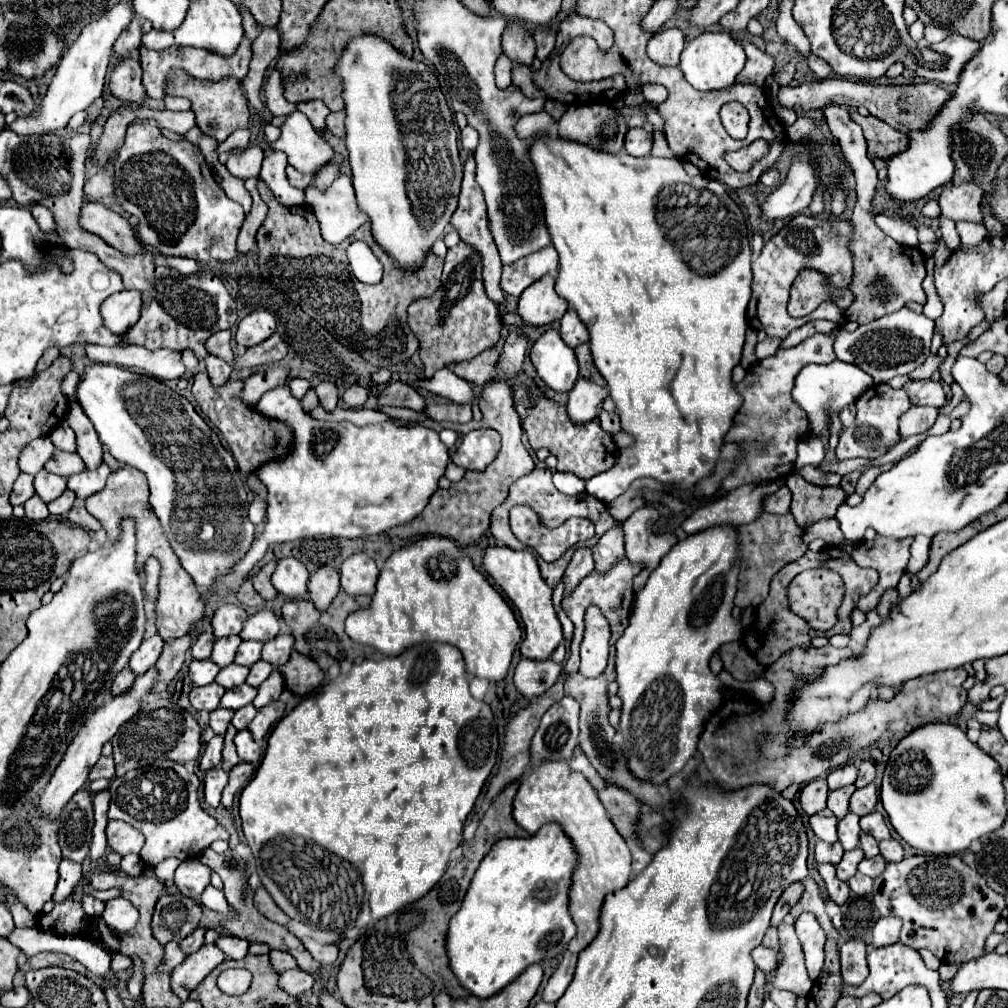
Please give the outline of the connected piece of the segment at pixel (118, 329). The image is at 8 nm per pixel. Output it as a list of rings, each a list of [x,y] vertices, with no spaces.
[[[123,290],[111,294],[103,302],[103,324],[113,334],[125,334],[133,328],[139,320],[141,312],[141,292],[137,290]]]

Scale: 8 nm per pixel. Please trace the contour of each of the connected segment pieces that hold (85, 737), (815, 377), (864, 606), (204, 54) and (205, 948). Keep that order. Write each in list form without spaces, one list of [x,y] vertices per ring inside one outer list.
[[[151,666],[145,674],[141,674],[141,676],[135,678],[133,686],[131,686],[127,692],[113,696],[109,702],[105,702],[103,706],[99,706],[97,712],[93,712],[93,716],[89,716],[89,718],[85,720],[85,724],[81,724],[77,736],[71,740],[71,744],[69,744],[69,748],[67,748],[61,764],[57,766],[55,774],[51,776],[47,788],[45,788],[43,794],[39,796],[37,806],[41,808],[41,812],[43,812],[45,816],[57,818],[59,812],[61,812],[61,808],[71,800],[71,796],[73,796],[79,788],[85,786],[89,770],[93,768],[93,764],[95,764],[95,762],[99,760],[99,756],[101,756],[103,744],[105,744],[105,742],[111,742],[111,738],[117,734],[119,726],[125,724],[129,718],[133,718],[133,716],[141,710],[141,700],[143,700],[149,692],[153,692],[155,682],[157,682],[157,668]]]
[[[833,360],[829,364],[807,364],[801,368],[801,372],[795,378],[795,386],[793,386],[793,402],[805,410],[807,418],[809,418],[809,436],[823,436],[831,432],[831,418],[835,412],[841,412],[845,406],[853,404],[859,400],[861,392],[865,392],[869,386],[873,386],[873,378],[865,372],[861,372],[861,368],[841,362],[841,360]]]
[[[875,536],[873,546],[865,548],[861,554],[851,552],[851,556],[855,556],[859,566],[869,566],[875,568],[879,572],[879,582],[877,586],[863,596],[857,602],[857,608],[861,612],[869,612],[877,606],[877,600],[881,598],[881,594],[887,588],[895,588],[901,574],[905,572],[907,560],[909,560],[909,546],[911,546],[913,538],[903,538],[903,540],[893,540],[893,538],[883,538],[883,536]]]
[[[243,36],[239,48],[235,50],[235,54],[231,56],[217,56],[215,52],[203,50],[203,48],[165,48],[165,50],[149,50],[145,46],[139,48],[139,58],[143,64],[143,86],[147,88],[147,96],[151,98],[163,98],[165,96],[165,86],[167,86],[167,76],[171,70],[181,68],[185,74],[199,78],[199,80],[223,80],[223,78],[237,78],[243,80],[249,72],[249,62],[253,58],[253,50],[251,50],[251,40],[247,36]]]
[[[203,944],[197,952],[189,954],[183,964],[173,968],[171,972],[171,986],[179,998],[187,998],[189,992],[221,962],[225,954],[217,944]]]

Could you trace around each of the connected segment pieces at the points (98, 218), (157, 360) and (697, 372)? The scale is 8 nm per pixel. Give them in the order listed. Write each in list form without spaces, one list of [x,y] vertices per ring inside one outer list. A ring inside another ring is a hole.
[[[83,202],[79,210],[79,226],[101,236],[107,244],[125,254],[137,254],[143,250],[143,244],[135,240],[135,230],[129,222],[99,202]]]
[[[129,344],[125,348],[107,348],[107,346],[87,346],[87,356],[91,362],[109,362],[123,368],[137,368],[157,380],[177,380],[185,374],[185,366],[181,362],[181,352],[173,352],[169,348],[147,350],[137,344]]]
[[[539,132],[533,136],[533,142],[529,144],[529,158],[533,162],[533,170],[537,176],[537,186],[539,186],[539,198],[543,202],[543,214],[545,214],[545,224],[551,234],[551,242],[555,250],[559,252],[559,278],[555,282],[557,294],[561,294],[579,314],[583,324],[587,326],[591,334],[591,352],[593,360],[597,364],[597,370],[601,376],[607,380],[609,394],[615,402],[615,408],[621,416],[621,428],[629,434],[633,434],[635,446],[633,448],[623,448],[619,450],[617,466],[613,466],[609,472],[601,472],[593,478],[587,480],[587,492],[595,496],[597,500],[603,502],[613,502],[621,492],[625,492],[635,478],[655,478],[665,484],[673,484],[675,488],[691,488],[697,480],[703,476],[711,474],[721,440],[725,432],[731,428],[733,416],[737,408],[741,406],[741,396],[731,386],[731,370],[733,366],[739,364],[741,360],[741,348],[745,342],[745,330],[747,330],[747,306],[751,300],[751,246],[747,240],[747,226],[741,208],[727,196],[725,188],[719,190],[717,182],[711,178],[705,178],[705,188],[695,188],[695,180],[687,176],[683,170],[681,162],[677,158],[657,158],[657,156],[645,156],[645,158],[635,158],[629,156],[627,152],[619,154],[609,154],[609,152],[599,152],[587,144],[575,142],[575,140],[565,140],[557,136],[557,132]]]

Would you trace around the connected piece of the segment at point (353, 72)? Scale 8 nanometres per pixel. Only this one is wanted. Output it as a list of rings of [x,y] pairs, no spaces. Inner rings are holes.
[[[377,34],[353,36],[337,62],[335,72],[343,80],[341,96],[347,114],[345,146],[349,152],[357,204],[371,218],[373,238],[385,252],[397,256],[401,264],[417,264],[449,224],[449,218],[457,208],[463,176],[453,116],[445,94],[441,92],[437,74],[427,62],[397,52],[393,44]]]

